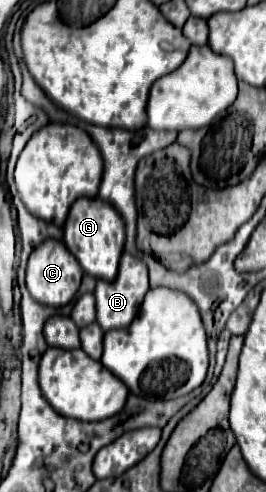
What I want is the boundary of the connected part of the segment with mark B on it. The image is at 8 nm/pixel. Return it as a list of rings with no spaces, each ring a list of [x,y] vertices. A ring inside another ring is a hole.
[[[122,254],[120,258],[120,268],[118,268],[118,276],[114,282],[106,282],[106,280],[98,280],[94,296],[96,296],[96,322],[102,326],[104,332],[114,330],[114,328],[126,328],[134,316],[140,310],[140,304],[148,292],[148,268],[142,260],[138,260],[132,254]]]

